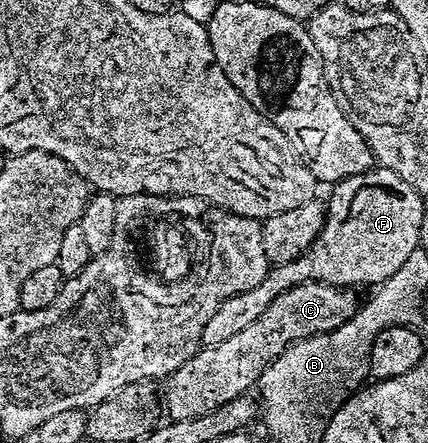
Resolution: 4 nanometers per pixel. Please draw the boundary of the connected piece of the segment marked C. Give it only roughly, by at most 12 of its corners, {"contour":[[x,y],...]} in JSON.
{"contour":[[287,289],[228,341],[171,376],[184,414],[206,415],[258,386],[293,343],[337,330],[352,290]]}

